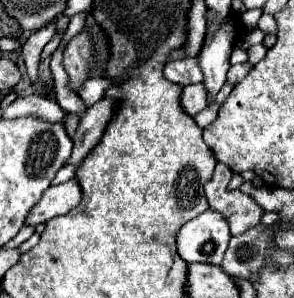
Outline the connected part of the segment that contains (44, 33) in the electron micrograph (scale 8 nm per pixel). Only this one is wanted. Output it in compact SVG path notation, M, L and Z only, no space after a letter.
M58 18L56 20L52 20L52 22L48 22L44 28L40 28L38 32L34 32L24 44L22 44L22 58L24 58L24 62L32 68L32 82L38 82L39 74L38 67L40 62L40 52L42 52L42 48L50 42L50 38L56 34L56 22L58 22Z

